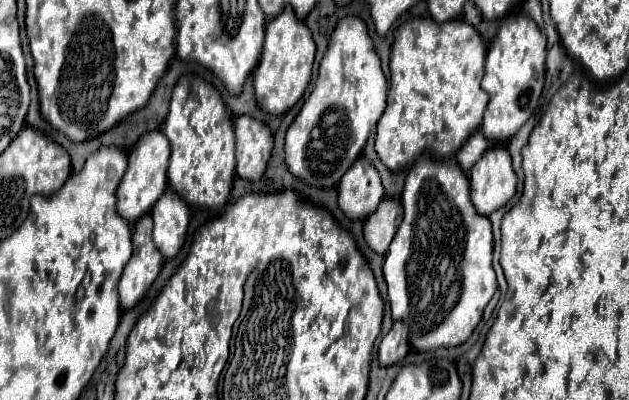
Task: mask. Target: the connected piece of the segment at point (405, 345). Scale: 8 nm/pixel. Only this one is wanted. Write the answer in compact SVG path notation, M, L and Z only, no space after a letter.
M394 321L390 333L382 339L378 347L378 361L382 367L390 367L394 363L400 363L408 351L410 351L408 327L402 321Z

